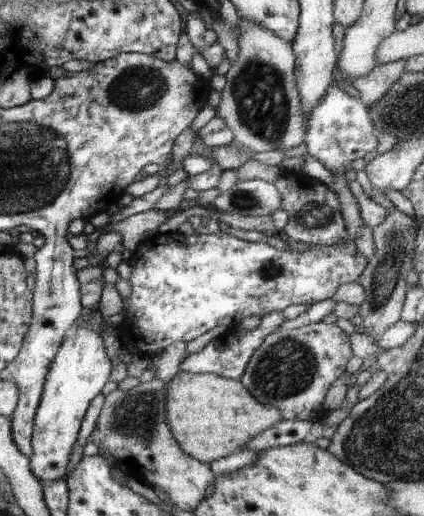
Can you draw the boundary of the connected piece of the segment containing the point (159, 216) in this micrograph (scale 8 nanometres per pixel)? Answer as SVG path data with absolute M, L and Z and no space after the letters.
M152 208L151 210L131 215L127 219L119 221L119 223L109 223L99 230L103 230L103 234L119 231L122 237L121 246L123 249L135 251L146 238L147 231L158 230L173 214L174 212Z

